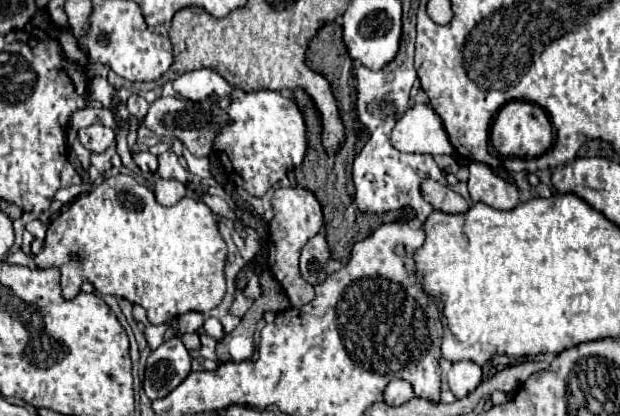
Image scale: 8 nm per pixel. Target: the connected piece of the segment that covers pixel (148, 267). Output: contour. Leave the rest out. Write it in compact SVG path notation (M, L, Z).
M131 175L109 177L89 195L75 199L67 209L63 209L49 225L45 247L33 261L39 269L61 269L63 299L77 297L81 285L87 281L103 295L123 297L133 305L141 305L147 311L151 325L169 323L189 311L209 313L227 293L227 245L219 233L219 217L203 201L195 201L191 197L183 197L173 207L163 207L155 201L153 191L147 185L137 183Z

